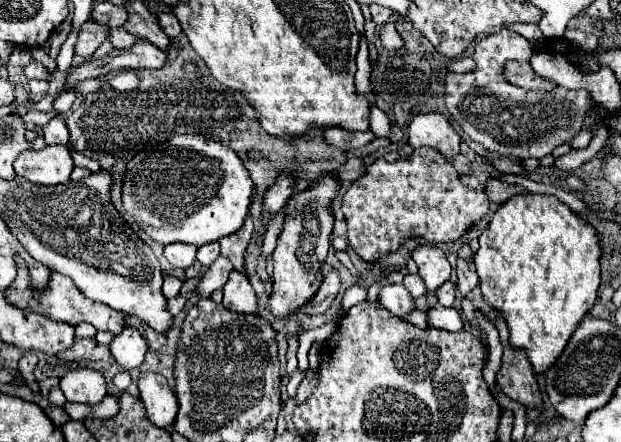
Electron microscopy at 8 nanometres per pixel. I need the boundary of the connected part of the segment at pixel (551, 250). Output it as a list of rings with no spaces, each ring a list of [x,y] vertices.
[[[518,194],[518,196],[512,196],[510,200],[506,200],[492,216],[488,228],[484,230],[484,234],[478,238],[480,240],[480,250],[474,254],[474,262],[476,262],[476,270],[478,270],[478,276],[480,276],[480,286],[482,286],[482,294],[484,298],[488,300],[488,304],[492,308],[496,308],[498,312],[502,312],[502,316],[506,318],[506,324],[508,324],[508,330],[510,330],[510,344],[516,346],[516,348],[524,348],[532,366],[534,366],[534,372],[544,372],[548,370],[554,360],[558,358],[558,354],[564,350],[566,342],[570,340],[572,332],[576,330],[576,326],[580,324],[580,320],[584,318],[584,314],[588,310],[592,310],[596,298],[598,298],[598,288],[600,288],[600,238],[598,238],[598,232],[592,224],[588,224],[586,220],[582,220],[576,212],[572,212],[564,202],[560,202],[556,196],[546,196],[546,194]]]

